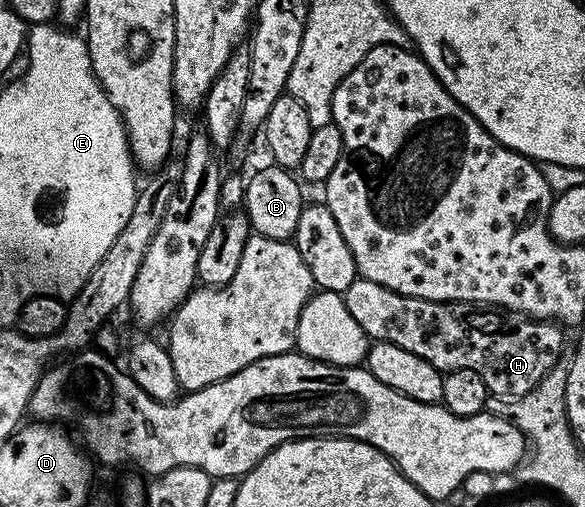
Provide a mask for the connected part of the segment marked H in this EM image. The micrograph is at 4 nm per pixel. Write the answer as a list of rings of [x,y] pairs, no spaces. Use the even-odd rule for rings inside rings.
[[[358,276],[356,281],[347,287],[343,294],[347,303],[347,311],[355,318],[355,323],[363,327],[370,342],[390,341],[395,347],[403,347],[403,351],[411,351],[411,355],[419,355],[419,359],[427,359],[431,367],[441,370],[442,374],[451,371],[475,371],[479,379],[489,388],[495,397],[512,399],[521,397],[533,390],[543,375],[562,358],[565,345],[564,330],[556,322],[539,321],[520,313],[502,311],[497,307],[472,305],[466,301],[424,301],[408,297],[402,293],[391,291],[387,287],[379,287],[371,283],[371,279]]]

